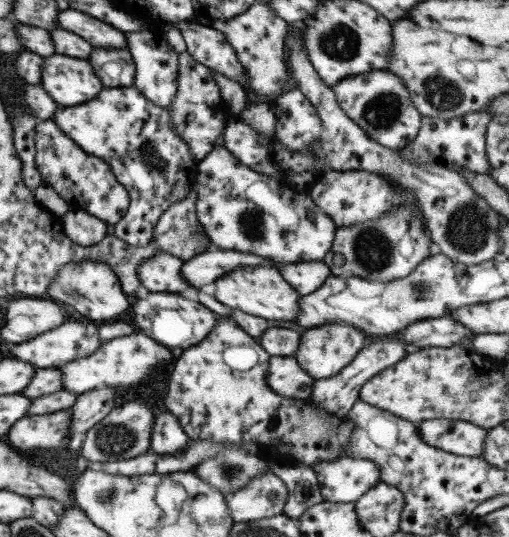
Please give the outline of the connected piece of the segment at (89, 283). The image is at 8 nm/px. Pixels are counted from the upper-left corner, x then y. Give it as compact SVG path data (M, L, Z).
M91 260L63 264L63 268L59 268L57 276L51 280L45 297L56 302L59 300L59 304L73 306L77 312L89 316L91 320L111 320L129 308L129 300L123 292L119 276L107 264Z

